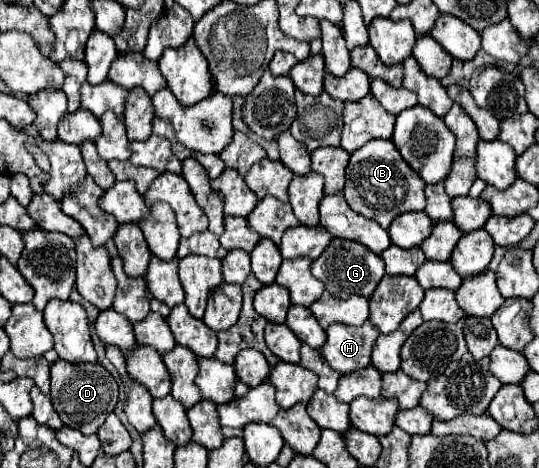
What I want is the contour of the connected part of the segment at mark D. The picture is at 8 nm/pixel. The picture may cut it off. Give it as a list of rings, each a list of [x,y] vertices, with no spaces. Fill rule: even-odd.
[[[59,358],[51,364],[51,400],[65,426],[71,426],[83,434],[95,434],[105,416],[109,416],[117,404],[117,382],[99,362],[71,364]]]

